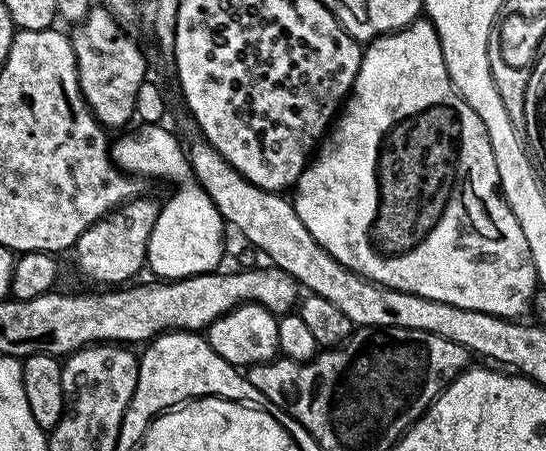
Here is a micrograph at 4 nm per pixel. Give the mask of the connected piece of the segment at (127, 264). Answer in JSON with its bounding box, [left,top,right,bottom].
[73,196,160,288]

